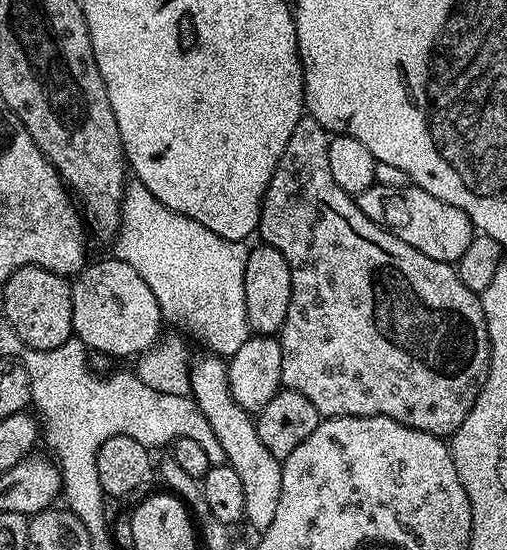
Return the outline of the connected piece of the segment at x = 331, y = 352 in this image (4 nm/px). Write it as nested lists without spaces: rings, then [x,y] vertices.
[[[305,114],[299,122],[295,122],[295,130],[291,130],[287,150],[283,150],[279,166],[275,166],[275,174],[271,174],[271,182],[267,186],[261,207],[261,220],[257,224],[260,239],[279,250],[283,258],[287,258],[287,266],[291,270],[291,302],[287,306],[287,318],[279,333],[283,354],[282,385],[303,394],[303,398],[308,398],[311,406],[315,406],[315,410],[323,418],[386,416],[403,426],[423,430],[432,436],[452,437],[453,431],[463,426],[463,418],[471,414],[471,406],[475,406],[483,382],[489,377],[489,335],[480,295],[467,290],[467,286],[459,282],[457,269],[452,263],[427,258],[427,254],[415,250],[415,246],[407,246],[407,242],[403,242],[394,232],[367,218],[367,214],[359,210],[356,199],[335,186],[331,178],[331,166],[327,163],[330,139],[330,133],[326,132],[323,126],[319,126],[313,116]]]

